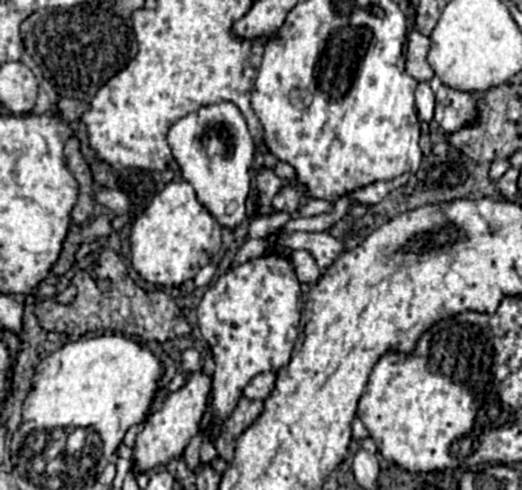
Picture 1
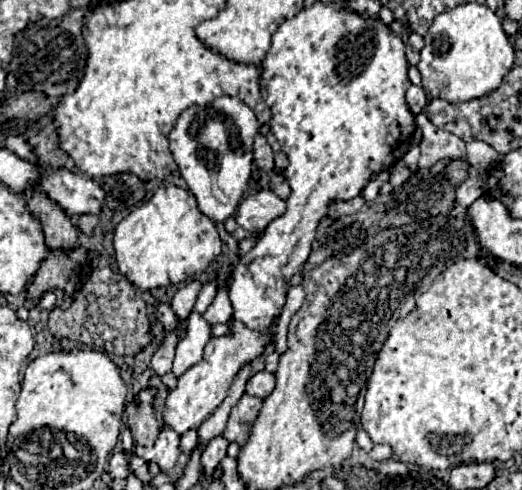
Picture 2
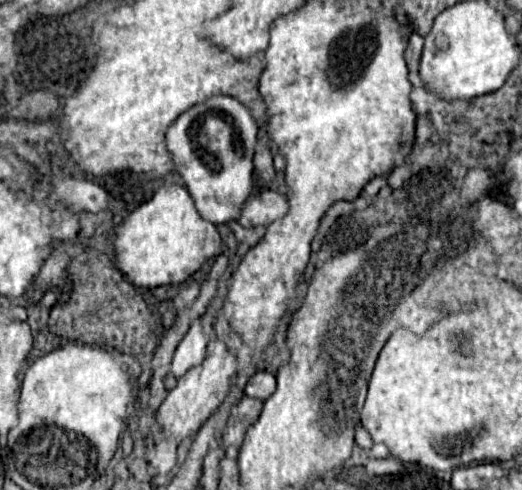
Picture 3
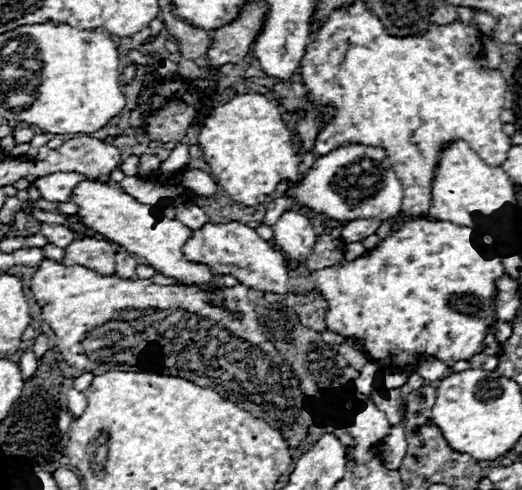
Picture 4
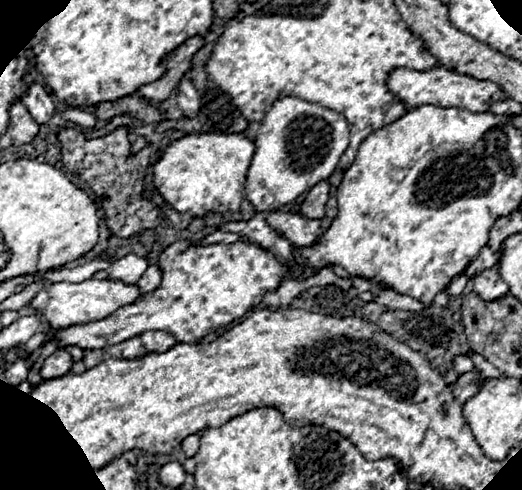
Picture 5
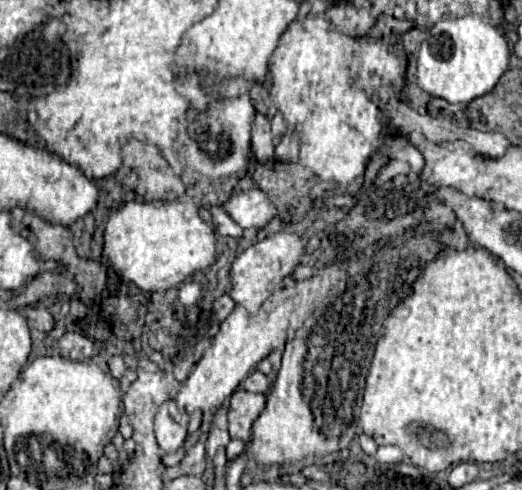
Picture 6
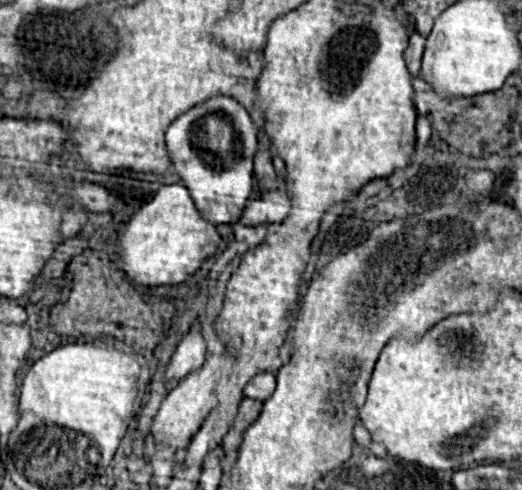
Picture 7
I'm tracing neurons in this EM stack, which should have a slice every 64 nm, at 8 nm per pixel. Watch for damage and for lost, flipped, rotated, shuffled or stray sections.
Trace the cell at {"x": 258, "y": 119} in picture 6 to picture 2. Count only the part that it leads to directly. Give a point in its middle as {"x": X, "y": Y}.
{"x": 264, "y": 157}

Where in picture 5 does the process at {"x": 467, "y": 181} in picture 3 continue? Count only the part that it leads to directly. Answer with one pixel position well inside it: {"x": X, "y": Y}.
{"x": 462, "y": 365}

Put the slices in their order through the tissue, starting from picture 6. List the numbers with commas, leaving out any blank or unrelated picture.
6, 4, 2, 3, 7, 5, 1

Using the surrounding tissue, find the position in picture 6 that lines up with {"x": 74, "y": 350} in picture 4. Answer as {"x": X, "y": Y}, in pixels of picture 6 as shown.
{"x": 334, "y": 447}

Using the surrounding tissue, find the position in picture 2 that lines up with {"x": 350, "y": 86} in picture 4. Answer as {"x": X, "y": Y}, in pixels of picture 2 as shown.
{"x": 119, "y": 131}

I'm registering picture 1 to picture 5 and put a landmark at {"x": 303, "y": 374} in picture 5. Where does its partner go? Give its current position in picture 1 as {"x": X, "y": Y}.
{"x": 384, "y": 302}

